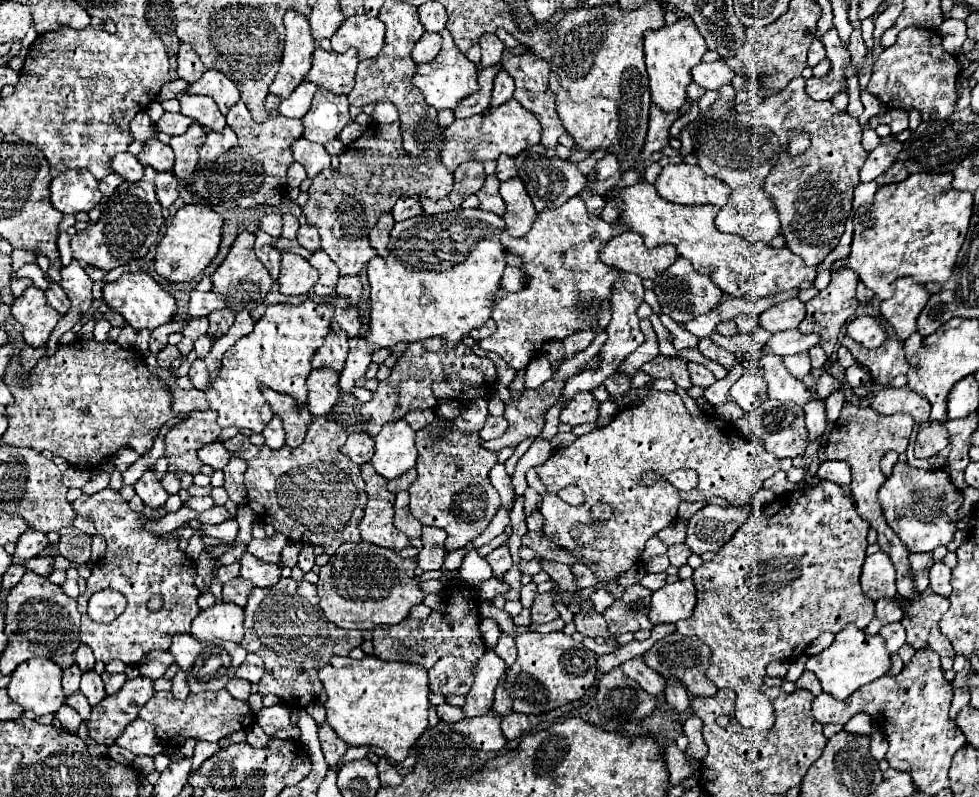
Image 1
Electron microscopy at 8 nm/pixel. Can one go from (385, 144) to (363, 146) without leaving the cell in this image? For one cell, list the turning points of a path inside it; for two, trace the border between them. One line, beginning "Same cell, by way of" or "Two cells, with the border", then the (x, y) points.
Same cell, by way of (374, 144)

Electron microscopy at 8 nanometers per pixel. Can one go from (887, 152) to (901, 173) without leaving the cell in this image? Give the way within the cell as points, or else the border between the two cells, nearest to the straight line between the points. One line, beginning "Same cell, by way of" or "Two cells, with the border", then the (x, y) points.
Two cells, with the border (875, 181), (877, 178), (879, 178), (880, 175), (887, 173), (894, 166), (894, 163), (897, 160)

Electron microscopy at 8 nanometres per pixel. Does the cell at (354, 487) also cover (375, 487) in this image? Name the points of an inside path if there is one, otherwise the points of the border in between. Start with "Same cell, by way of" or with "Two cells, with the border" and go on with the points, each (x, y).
Two cells, with the border (361, 466), (361, 476), (366, 484), (367, 493), (364, 518), (359, 524), (361, 540)

